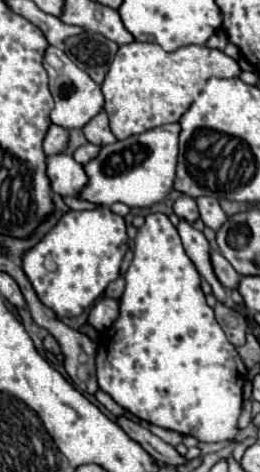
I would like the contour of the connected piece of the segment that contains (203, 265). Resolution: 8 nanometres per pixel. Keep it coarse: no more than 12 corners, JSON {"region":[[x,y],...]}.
{"region":[[180,221],[184,249],[214,297],[226,301],[226,291],[210,265],[210,247],[202,231]]}

